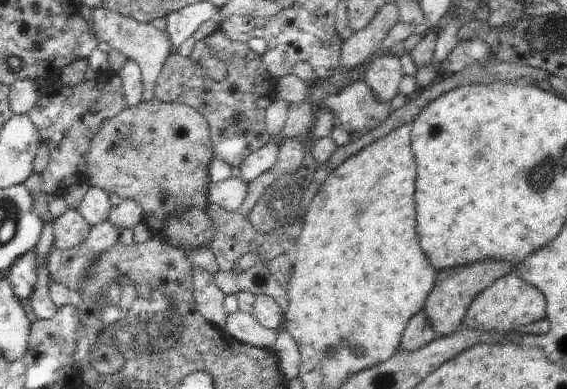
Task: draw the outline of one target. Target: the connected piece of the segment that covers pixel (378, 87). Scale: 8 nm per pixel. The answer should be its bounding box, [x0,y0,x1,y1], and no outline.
[365,55,405,103]

